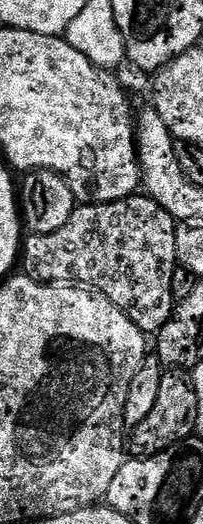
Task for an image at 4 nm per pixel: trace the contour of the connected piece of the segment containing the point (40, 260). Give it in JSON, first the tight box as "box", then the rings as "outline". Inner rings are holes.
{"box":[20,193,179,333],"outline":[[[135,193],[131,195],[130,198],[121,199],[115,203],[87,203],[85,205],[78,205],[75,206],[72,217],[68,217],[68,222],[66,222],[61,229],[56,229],[56,233],[48,233],[47,235],[27,234],[25,236],[24,242],[20,247],[20,267],[25,274],[29,275],[31,279],[34,279],[38,283],[53,283],[55,285],[70,285],[75,283],[85,285],[87,288],[95,291],[101,291],[102,294],[107,295],[141,331],[157,333],[161,331],[163,325],[170,320],[170,316],[173,315],[176,306],[176,300],[172,293],[174,269],[179,266],[179,261],[176,257],[175,226],[175,219],[173,219],[161,205],[145,193]]]}

